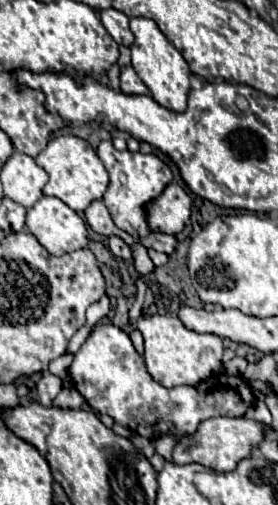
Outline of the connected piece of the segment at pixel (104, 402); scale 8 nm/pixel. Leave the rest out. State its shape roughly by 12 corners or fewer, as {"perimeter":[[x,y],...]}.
{"perimeter":[[96,326],[70,378],[92,410],[150,440],[244,416],[238,376],[164,388],[130,336]]}

